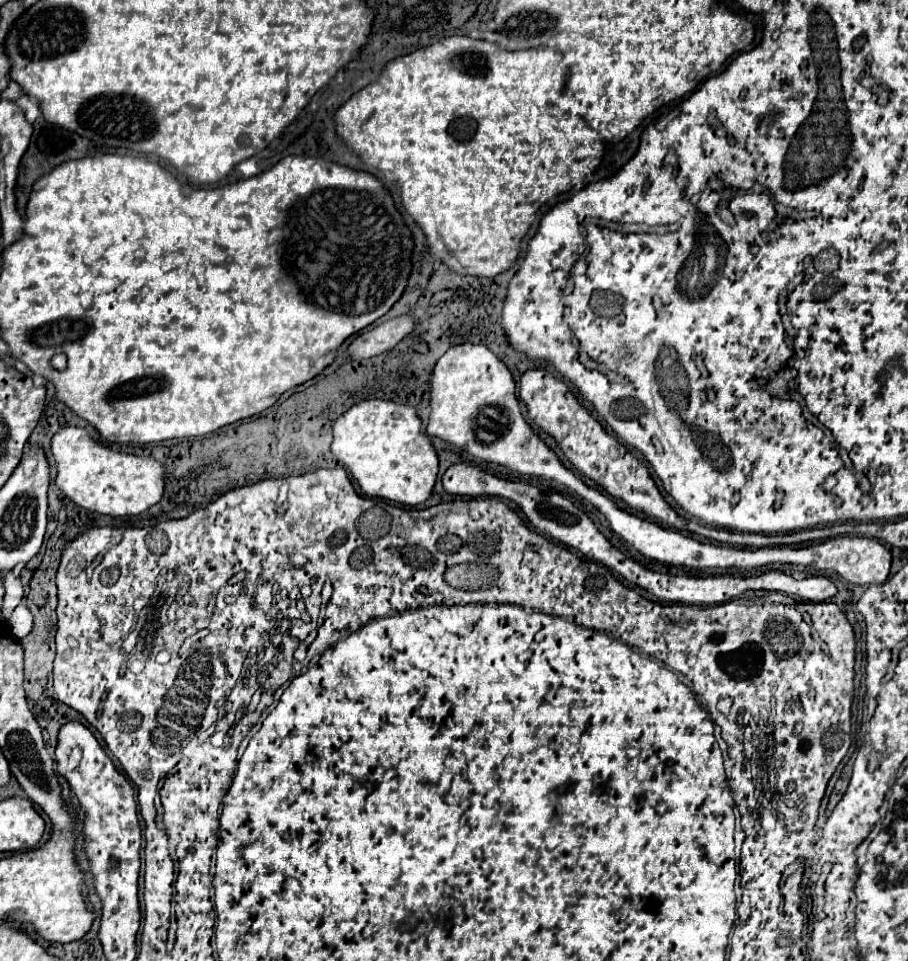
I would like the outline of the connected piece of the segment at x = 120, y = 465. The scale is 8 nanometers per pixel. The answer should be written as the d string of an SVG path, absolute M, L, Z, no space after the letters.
M81 427L59 429L51 439L57 463L55 485L75 505L111 517L139 515L159 503L163 495L163 465L151 457L119 453L99 445Z

